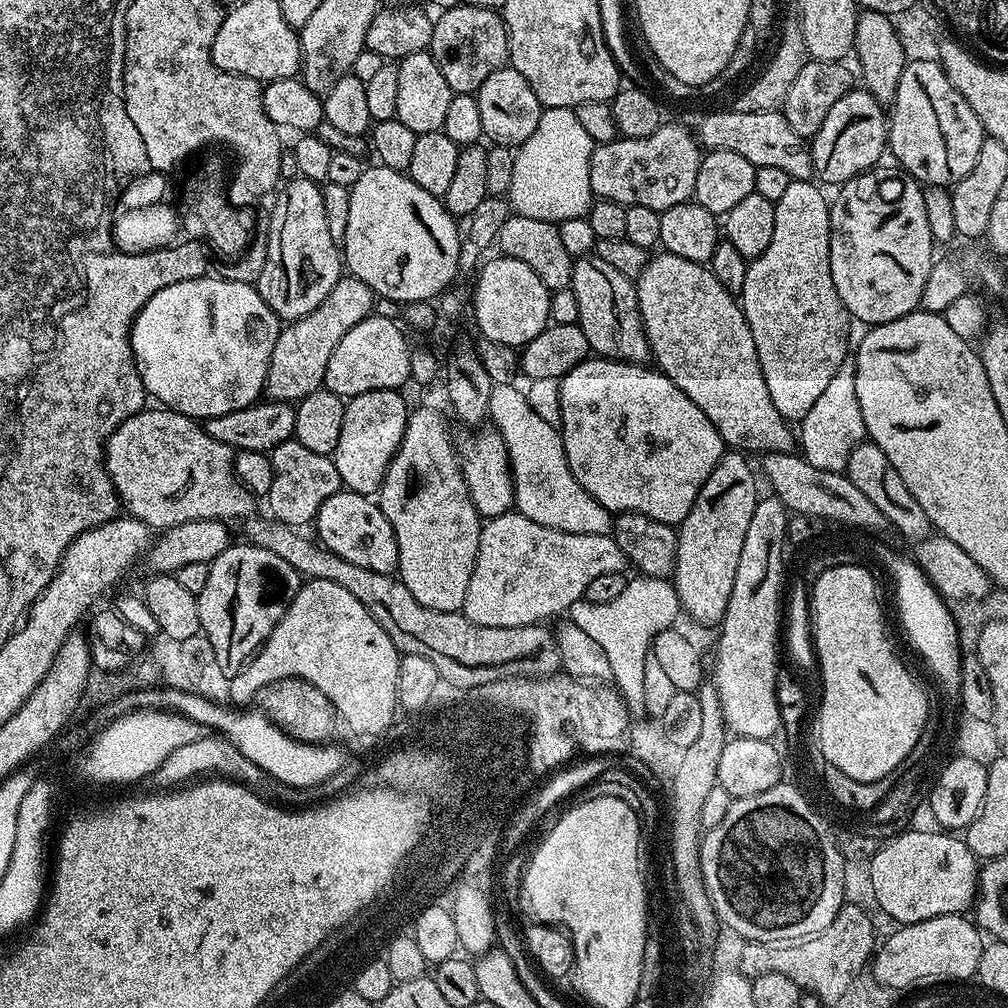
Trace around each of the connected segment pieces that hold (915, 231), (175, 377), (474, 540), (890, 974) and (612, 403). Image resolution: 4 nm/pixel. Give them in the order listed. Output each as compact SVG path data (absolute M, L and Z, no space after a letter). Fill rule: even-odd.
M877 166L839 185L837 192L840 193L837 194L836 201L833 199L830 204L830 226L832 227L832 233L830 234L830 274L834 274L834 290L838 290L838 298L842 298L849 317L853 321L861 320L864 326L894 322L894 318L902 318L906 314L917 311L920 308L922 289L926 287L926 278L930 278L930 270L934 263L934 255L932 256L934 241L930 234L930 225L926 222L924 188L920 181L915 180L909 172L905 172L896 166L891 166L892 168L884 167Z
M220 274L212 275L174 282L174 286L158 290L158 294L142 306L132 324L132 353L145 393L151 399L153 396L157 405L190 416L197 422L249 408L261 399L270 354L274 354L274 342L278 342L282 327L280 317L270 310L253 285L225 280Z
M413 407L409 411L404 437L384 475L378 503L396 535L400 563L398 575L406 590L410 590L422 606L430 606L430 610L460 612L478 558L482 517L470 498L466 478L460 469L457 445L454 440L452 444L452 436L448 433L448 420L438 409Z
M967 915L939 916L905 924L895 930L897 932L890 933L885 944L883 941L875 949L870 961L870 976L877 983L903 990L911 984L919 985L925 976L942 975L948 982L954 982L977 975L985 941L980 940L981 929Z
M589 358L561 376L559 382L559 429L574 478L607 512L641 512L663 524L680 525L726 451L714 422L674 386L669 376L643 363Z

